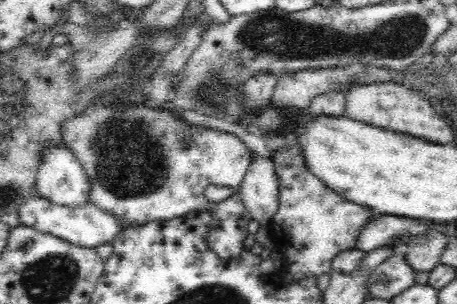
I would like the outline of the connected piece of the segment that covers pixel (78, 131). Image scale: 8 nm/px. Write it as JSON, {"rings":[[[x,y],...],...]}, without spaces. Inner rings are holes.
{"rings":[[[121,104],[121,108],[89,108],[89,116],[73,120],[73,124],[69,124],[69,144],[73,144],[73,154],[79,158],[81,164],[85,164],[85,172],[89,172],[85,174],[89,179],[89,200],[106,213],[113,213],[121,221],[123,230],[154,220],[171,220],[191,211],[207,210],[218,222],[218,226],[212,228],[205,238],[209,248],[221,259],[237,257],[245,250],[243,240],[254,226],[237,192],[241,178],[249,168],[254,154],[243,141],[229,132],[193,126],[181,118],[175,118],[178,117],[172,113],[165,116],[165,112],[155,112],[151,108],[145,108],[143,104]],[[211,184],[227,186],[235,191],[220,202],[211,202],[203,193]]]}

